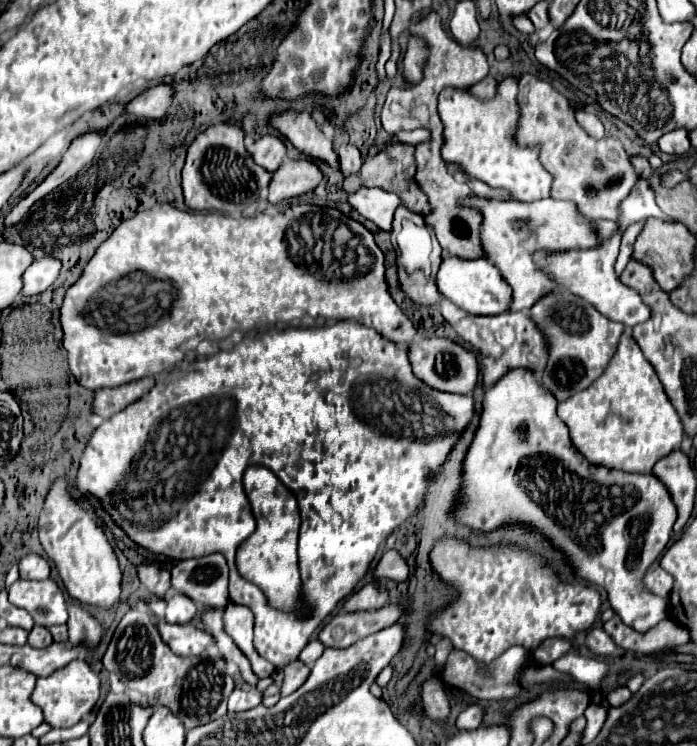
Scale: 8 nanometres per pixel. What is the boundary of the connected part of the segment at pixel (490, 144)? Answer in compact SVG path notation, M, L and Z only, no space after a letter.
M504 78L498 86L496 100L480 102L466 90L446 88L440 94L440 118L444 122L444 146L442 158L446 162L458 162L470 178L478 178L492 188L504 188L512 192L516 200L536 202L550 196L552 176L538 162L536 148L518 148L512 140L512 132L518 120L516 102L516 78Z

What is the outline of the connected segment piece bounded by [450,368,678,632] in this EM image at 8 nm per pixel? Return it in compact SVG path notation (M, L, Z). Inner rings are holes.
M524 368L510 370L484 394L480 422L462 462L462 484L450 514L456 524L482 532L494 532L506 524L522 524L540 534L566 556L574 576L602 588L606 586L610 606L626 626L646 632L667 617L668 599L650 592L648 599L642 578L670 540L672 526L678 518L676 506L664 482L656 480L652 472L628 474L584 460L572 446L566 424L556 416L556 406L556 398Z

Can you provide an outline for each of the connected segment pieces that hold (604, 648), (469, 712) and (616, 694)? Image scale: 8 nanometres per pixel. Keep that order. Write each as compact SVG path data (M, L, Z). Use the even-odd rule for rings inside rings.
M600 626L590 628L586 632L586 646L592 650L592 654L598 654L598 656L622 656L624 654L624 650L618 648Z
M470 705L461 711L454 726L456 729L473 730L478 728L486 714L486 709L481 705Z
M619 685L607 693L606 699L610 706L618 707L627 702L632 697L632 693L625 685Z

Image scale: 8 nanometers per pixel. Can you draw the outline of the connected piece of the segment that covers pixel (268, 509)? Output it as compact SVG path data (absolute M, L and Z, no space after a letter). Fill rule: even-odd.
M248 466L244 472L244 490L250 500L254 518L258 522L256 532L238 546L236 568L240 576L254 583L268 596L272 608L310 608L302 594L302 582L298 574L298 528L300 512L296 496L276 476L262 466Z

